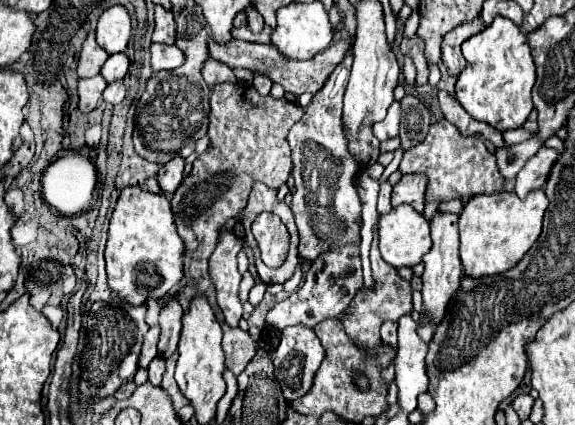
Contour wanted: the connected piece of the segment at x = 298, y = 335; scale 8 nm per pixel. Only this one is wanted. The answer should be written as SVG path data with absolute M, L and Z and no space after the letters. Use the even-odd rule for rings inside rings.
M297 324L297 326L289 326L289 328L283 330L281 342L275 350L273 364L275 364L275 376L277 376L277 380L283 388L283 394L289 402L295 400L295 398L301 398L311 388L313 376L315 376L317 368L321 366L323 358L325 358L325 350L323 350L321 342L317 340L313 328Z

